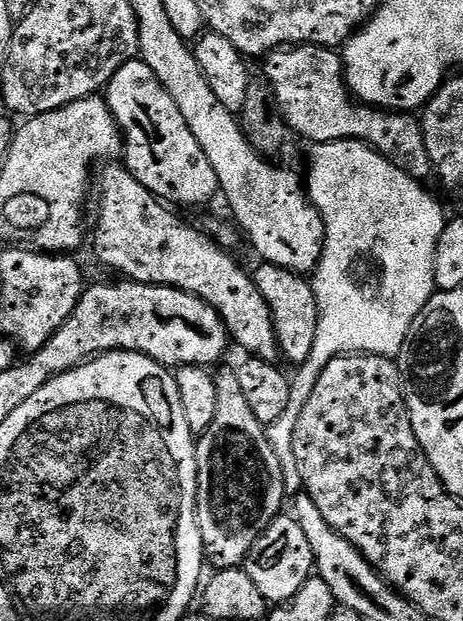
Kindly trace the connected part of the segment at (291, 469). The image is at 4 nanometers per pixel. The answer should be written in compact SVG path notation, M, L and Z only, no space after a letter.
M336 139L333 143L319 143L312 148L313 156L309 159L309 183L307 179L307 194L309 200L313 202L317 212L321 214L321 220L325 226L325 248L321 254L321 264L311 276L313 292L317 298L317 308L319 309L319 321L315 329L315 345L311 345L311 357L306 363L300 364L296 368L297 376L294 374L289 381L289 396L287 397L287 409L283 409L283 417L279 421L268 424L267 434L269 445L281 466L283 473L283 485L286 496L297 497L302 494L303 488L299 477L299 465L295 465L295 421L299 421L299 413L303 413L303 405L307 405L307 397L311 397L311 389L315 389L315 381L319 381L322 369L327 366L332 359L337 359L341 355L384 355L395 357L401 352L403 341L411 329L411 325L419 317L419 313L427 305L427 301L435 293L433 282L433 262L437 252L437 242L443 233L447 222L447 215L444 215L439 208L433 207L433 199L424 191L422 184L410 175L404 174L395 166L390 159L382 159L368 143L360 143L358 139Z

